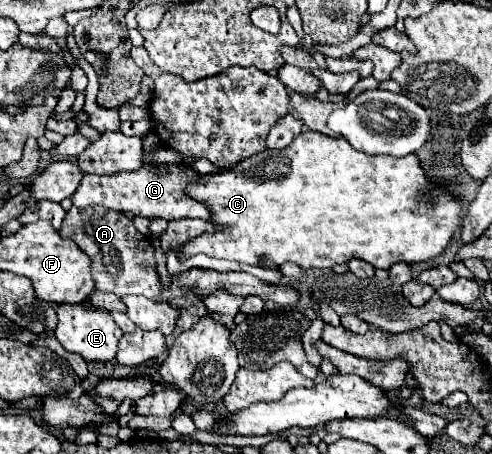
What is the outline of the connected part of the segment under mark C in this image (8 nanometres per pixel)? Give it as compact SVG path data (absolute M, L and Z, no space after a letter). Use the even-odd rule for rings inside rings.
M306 130L302 134L298 134L298 138L294 138L294 142L290 142L290 146L282 148L282 150L262 150L242 162L236 162L234 166L228 166L224 168L222 172L212 172L212 174L204 174L198 178L198 182L186 186L186 194L198 202L204 202L208 206L208 210L212 212L212 218L208 222L212 222L214 226L224 226L222 230L216 230L216 232L206 232L206 234L200 234L196 238L192 238L190 242L186 242L186 246L182 246L182 252L178 254L178 260L188 260L190 256L196 256L196 254L206 254L206 256L212 256L212 258L224 258L224 260L234 260L234 262L240 262L240 264L250 264L250 266L258 266L260 262L272 262L276 266L282 266L286 262L292 262L292 264L298 264L300 268L308 270L308 268L332 268L336 264L346 264L348 260L352 258L360 258L368 264L372 264L374 268L384 268L388 270L392 264L396 262L406 262L406 264L412 264L412 262L424 262L428 258L434 258L438 254L444 252L446 244L450 242L452 234L458 230L460 226L460 202L452 196L448 196L444 192L444 188L440 190L438 186L430 184L424 176L424 170L422 166L418 164L418 158L414 154L410 156L402 156L402 158L394 158L394 156L368 156L368 154L362 154L358 150L354 150L344 138L328 138L320 132L312 132L312 130Z

